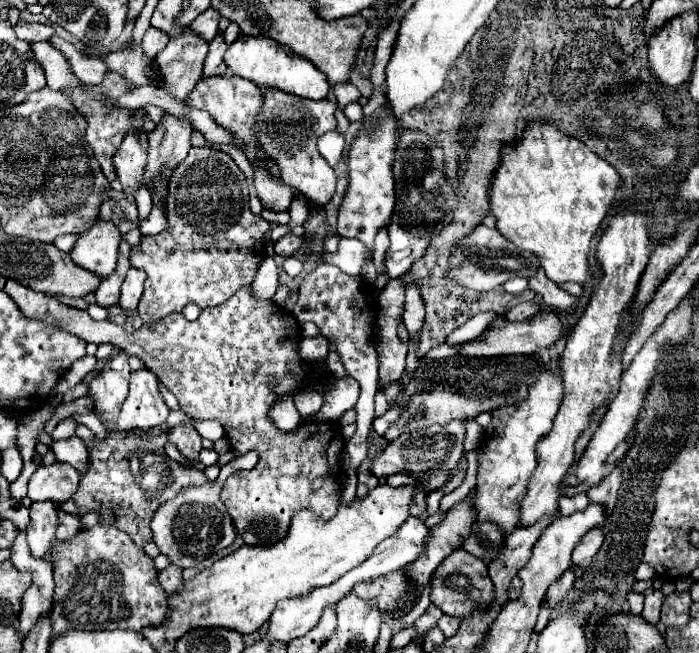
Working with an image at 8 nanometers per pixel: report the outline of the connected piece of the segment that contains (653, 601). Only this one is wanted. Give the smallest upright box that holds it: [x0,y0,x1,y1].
[642,590,664,624]

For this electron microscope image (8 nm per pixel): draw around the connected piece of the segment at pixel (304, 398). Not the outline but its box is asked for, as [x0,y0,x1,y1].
[293,389,324,416]

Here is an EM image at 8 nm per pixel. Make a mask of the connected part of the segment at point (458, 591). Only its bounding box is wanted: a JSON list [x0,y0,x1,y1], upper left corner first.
[430,548,494,618]

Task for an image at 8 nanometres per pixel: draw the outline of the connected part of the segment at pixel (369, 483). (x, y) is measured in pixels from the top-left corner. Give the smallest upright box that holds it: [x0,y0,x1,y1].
[358,459,380,500]

